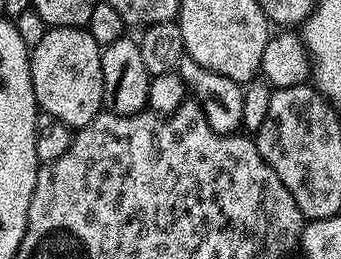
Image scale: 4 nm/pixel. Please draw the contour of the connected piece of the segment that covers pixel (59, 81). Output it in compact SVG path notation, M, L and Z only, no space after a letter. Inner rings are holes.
M48 27L45 38L30 49L31 77L33 78L33 94L37 98L42 111L53 114L61 122L65 122L72 130L84 128L93 118L104 111L103 75L101 74L101 46L89 34L86 27L53 28Z

